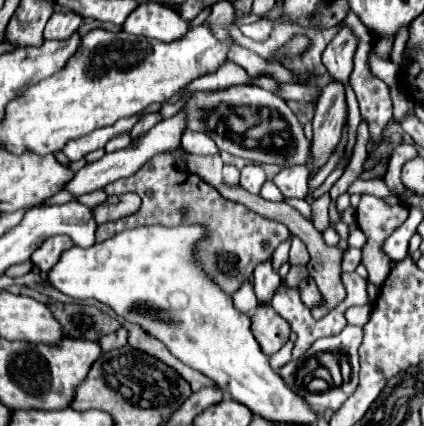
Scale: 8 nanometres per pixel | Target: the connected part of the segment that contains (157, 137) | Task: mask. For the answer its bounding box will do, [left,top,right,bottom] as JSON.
[66,114,184,196]

